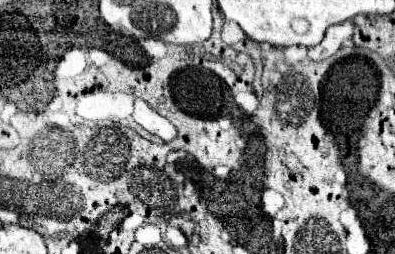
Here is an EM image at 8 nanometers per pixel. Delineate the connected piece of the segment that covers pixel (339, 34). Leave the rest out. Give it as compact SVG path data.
M342 22L338 26L330 26L326 30L326 36L324 40L320 42L322 44L322 60L330 58L332 54L336 54L342 46L342 42L350 40L354 34L354 22Z

